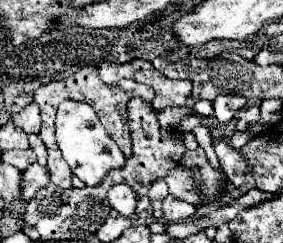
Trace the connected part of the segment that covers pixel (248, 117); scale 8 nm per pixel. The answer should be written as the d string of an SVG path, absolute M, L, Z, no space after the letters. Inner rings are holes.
M251 106L251 108L239 112L239 122L236 124L236 130L245 131L249 126L259 124L259 122L261 122L259 106Z

